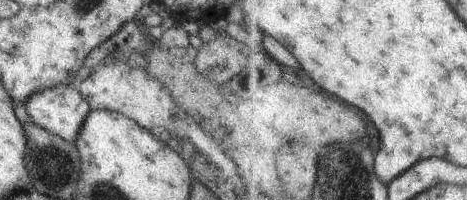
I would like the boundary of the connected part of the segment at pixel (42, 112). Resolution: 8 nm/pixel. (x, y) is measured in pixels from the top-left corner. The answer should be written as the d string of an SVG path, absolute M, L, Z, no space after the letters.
M71 84L43 88L35 94L31 94L24 104L33 123L73 143L79 135L86 115L92 110L87 100L79 93L77 86Z

